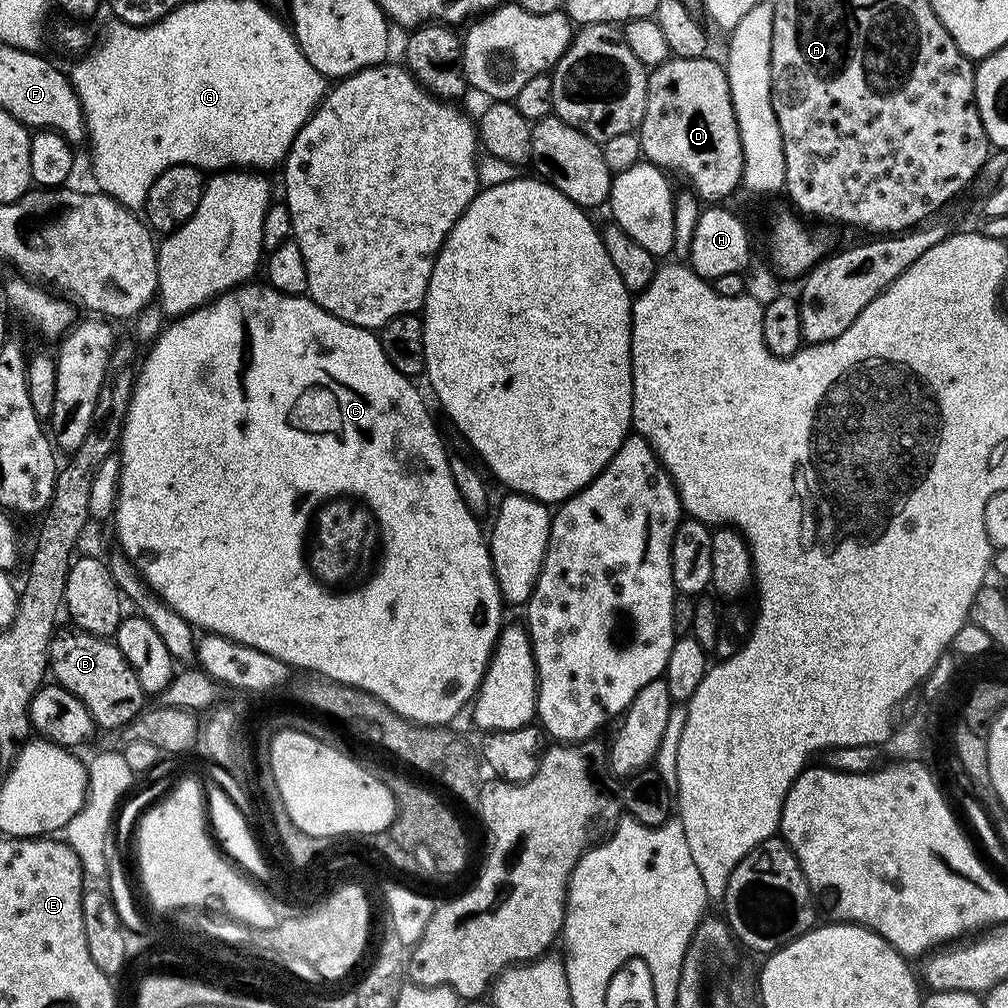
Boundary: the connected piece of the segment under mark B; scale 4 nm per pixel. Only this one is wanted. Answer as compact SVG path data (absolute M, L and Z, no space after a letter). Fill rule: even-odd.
M57 631L48 647L50 676L61 688L70 690L86 710L90 710L97 729L127 728L129 722L146 707L146 694L138 682L138 674L130 670L130 662L122 658L122 650L111 639L89 632Z

